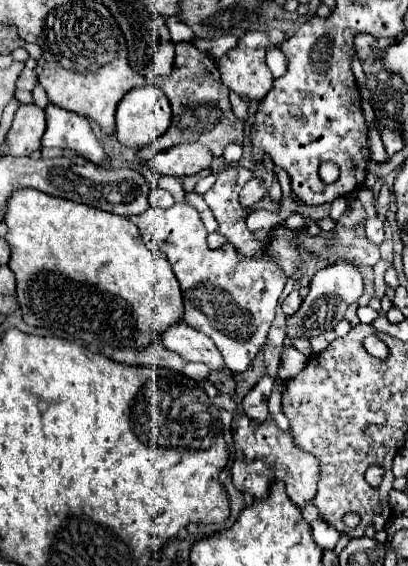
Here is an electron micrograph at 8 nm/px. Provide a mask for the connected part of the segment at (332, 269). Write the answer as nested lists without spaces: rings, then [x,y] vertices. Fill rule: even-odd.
[[[338,261],[336,265],[330,265],[322,271],[318,271],[314,275],[314,279],[310,281],[310,291],[304,297],[300,309],[294,315],[290,315],[286,321],[286,337],[290,337],[290,339],[296,339],[296,337],[312,339],[312,337],[322,335],[326,331],[334,331],[334,327],[344,319],[348,305],[358,301],[358,297],[362,295],[362,289],[364,289],[362,275],[360,275],[358,267],[352,263]]]

